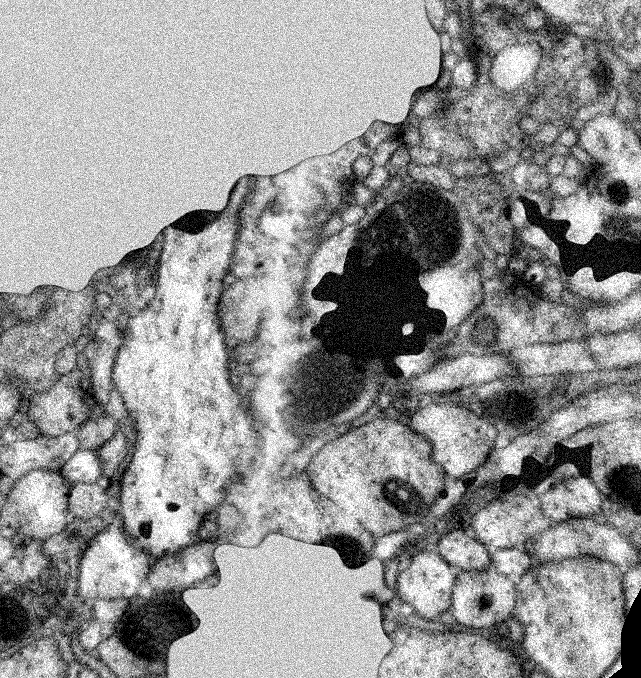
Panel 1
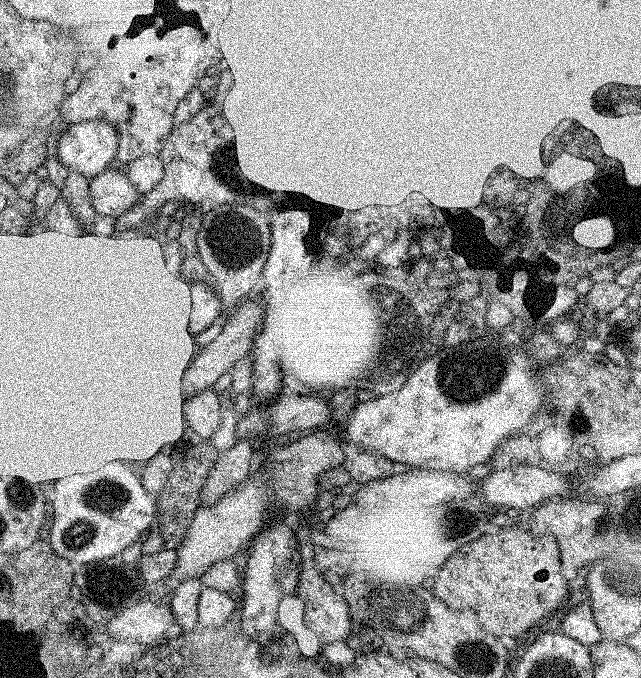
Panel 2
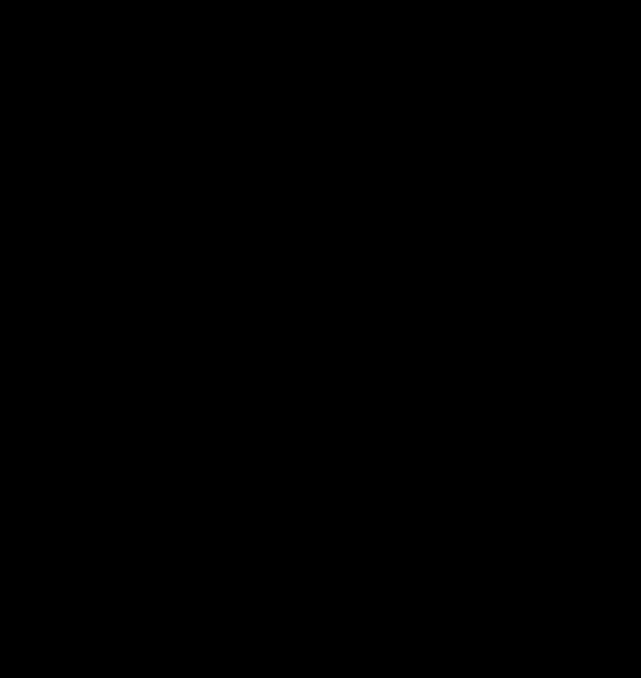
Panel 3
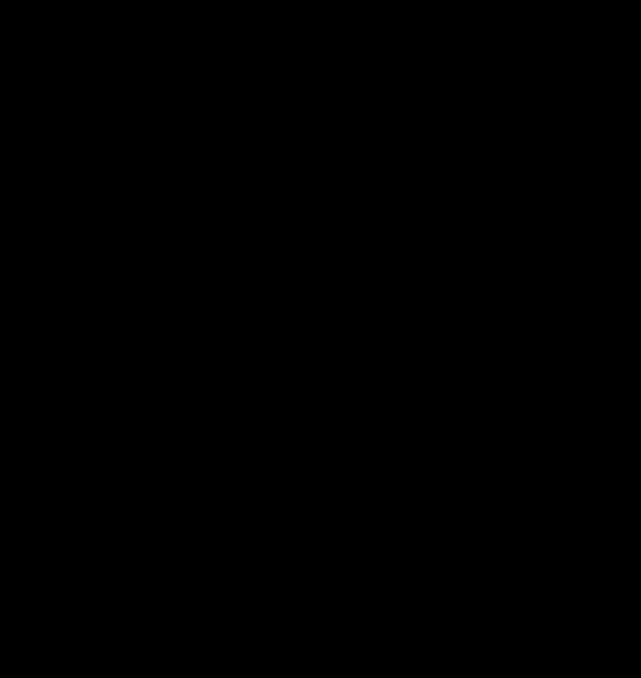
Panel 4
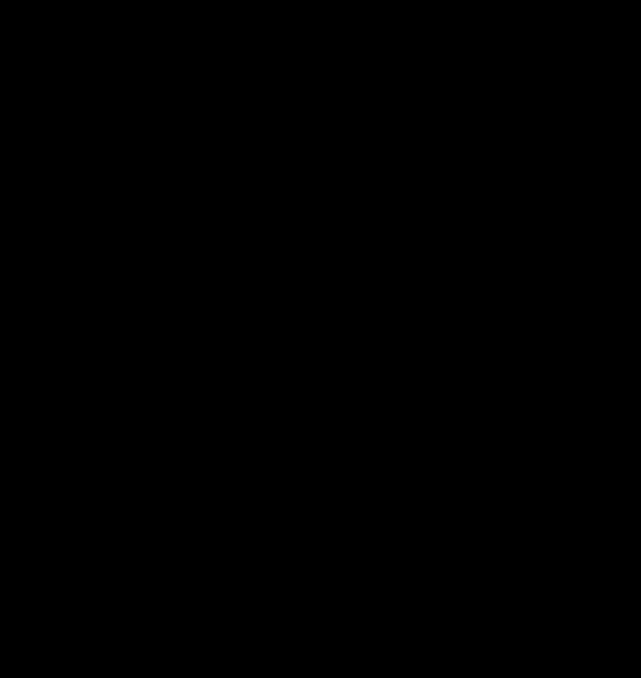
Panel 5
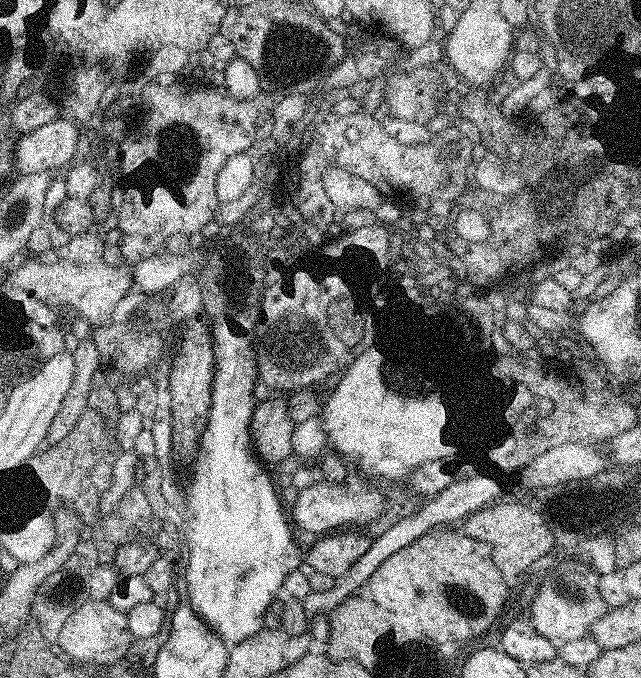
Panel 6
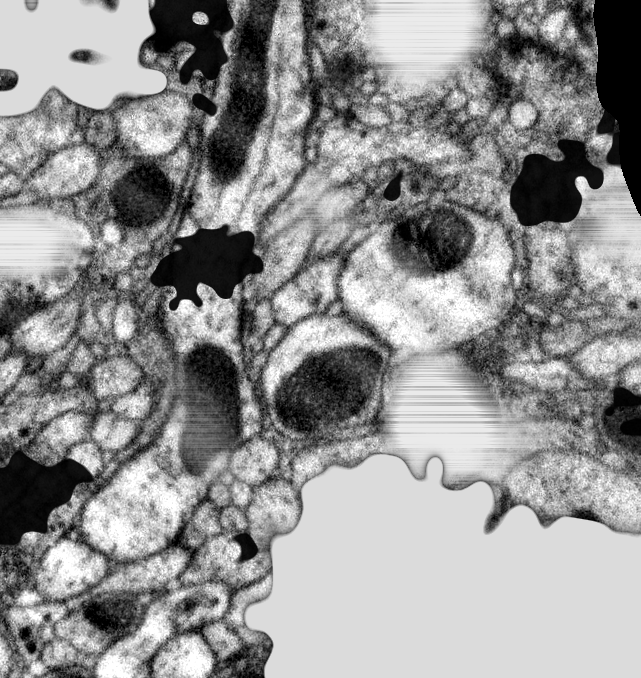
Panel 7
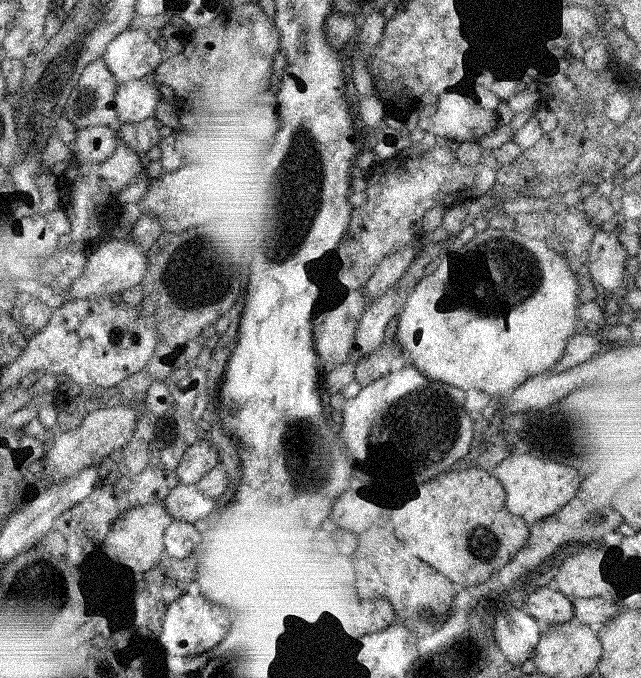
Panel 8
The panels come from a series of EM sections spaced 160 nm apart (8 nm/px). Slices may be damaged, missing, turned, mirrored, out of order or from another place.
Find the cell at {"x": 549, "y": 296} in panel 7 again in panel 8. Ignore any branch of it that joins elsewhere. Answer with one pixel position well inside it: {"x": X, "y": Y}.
{"x": 608, "y": 260}

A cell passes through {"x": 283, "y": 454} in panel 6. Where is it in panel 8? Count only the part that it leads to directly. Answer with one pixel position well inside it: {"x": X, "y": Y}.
{"x": 333, "y": 339}

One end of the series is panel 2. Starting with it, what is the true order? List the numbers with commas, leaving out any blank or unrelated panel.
2, 6, 1, 8, 7

